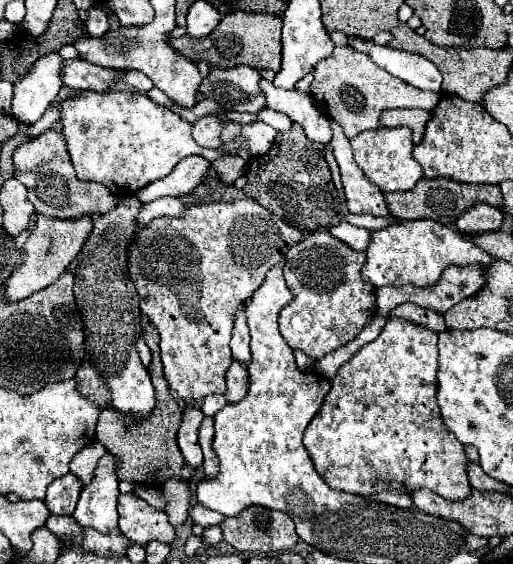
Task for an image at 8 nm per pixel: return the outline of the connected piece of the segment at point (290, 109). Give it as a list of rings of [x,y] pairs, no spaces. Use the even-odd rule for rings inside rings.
[[[265,69],[263,77],[259,81],[259,87],[267,101],[265,107],[287,115],[293,123],[299,123],[311,141],[329,143],[331,141],[329,117],[323,115],[323,111],[319,111],[319,107],[311,99],[311,95],[299,93],[299,91],[275,89],[273,77],[275,77],[275,73],[271,69]]]

